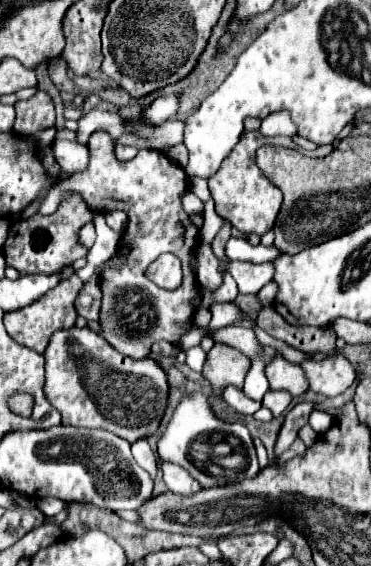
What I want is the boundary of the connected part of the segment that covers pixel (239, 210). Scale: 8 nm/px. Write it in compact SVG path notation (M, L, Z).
M244 130L242 136L240 136L240 142L224 158L220 168L208 178L208 188L210 188L210 194L216 202L216 214L222 216L224 220L228 220L240 234L258 234L258 236L266 234L274 226L280 204L282 204L280 190L276 186L272 186L272 182L268 182L268 178L264 178L264 174L256 166L256 150L262 144L297 149L309 158L323 158L334 150L333 146L329 144L319 146L313 151L305 151L298 148L290 138L284 138L284 136L266 138L266 136L260 134L260 130Z

